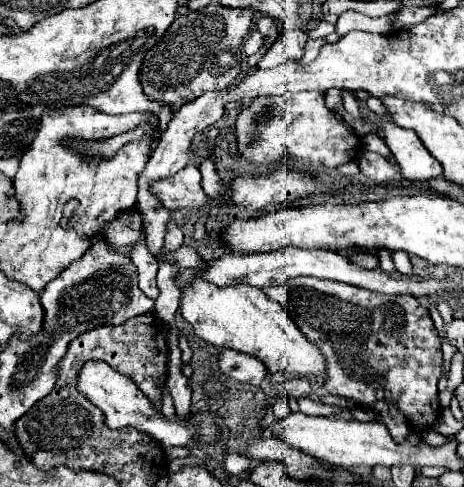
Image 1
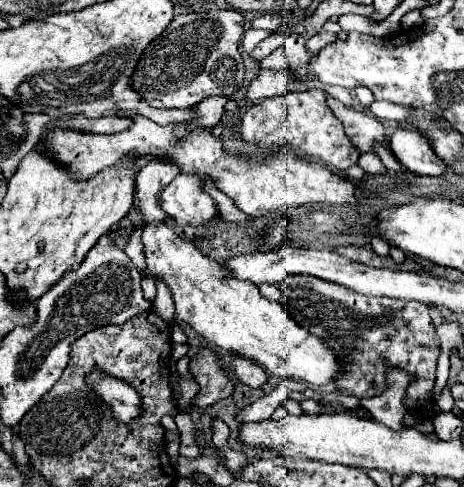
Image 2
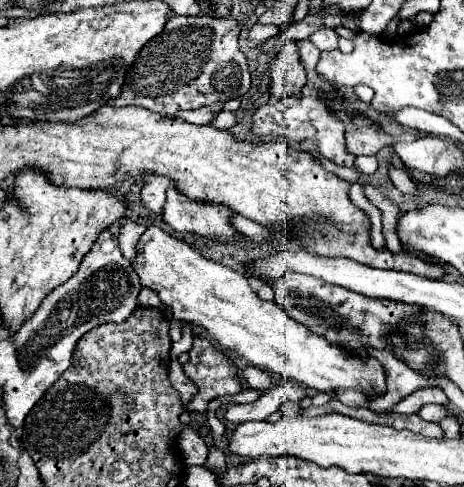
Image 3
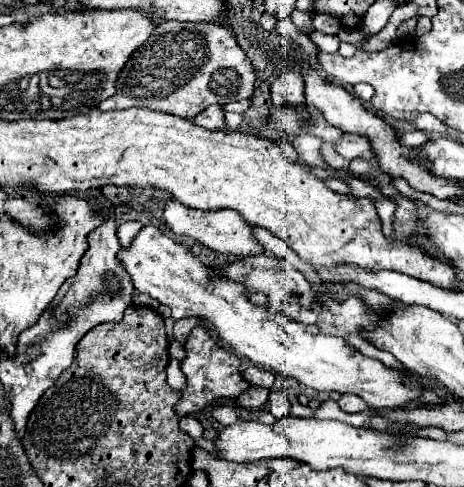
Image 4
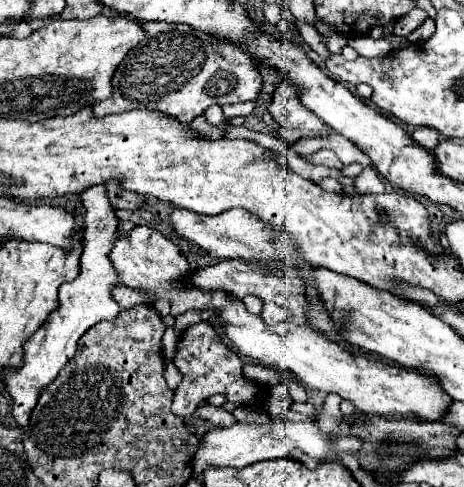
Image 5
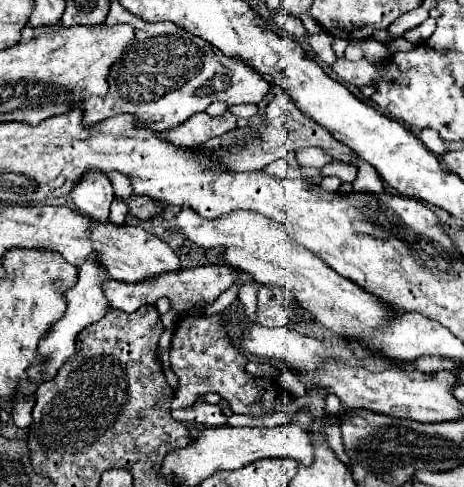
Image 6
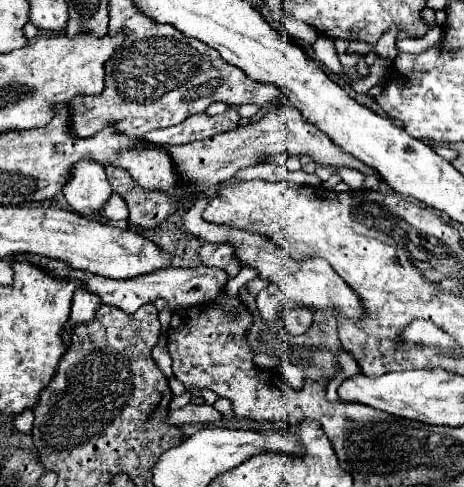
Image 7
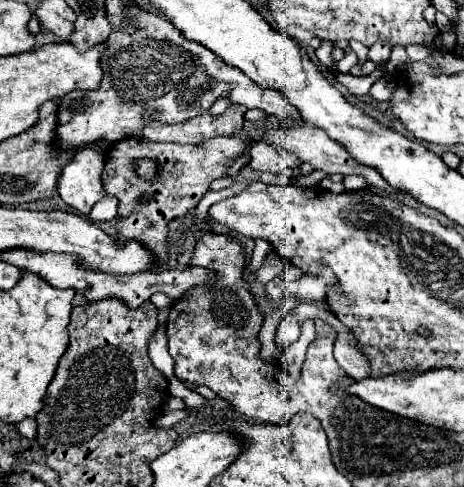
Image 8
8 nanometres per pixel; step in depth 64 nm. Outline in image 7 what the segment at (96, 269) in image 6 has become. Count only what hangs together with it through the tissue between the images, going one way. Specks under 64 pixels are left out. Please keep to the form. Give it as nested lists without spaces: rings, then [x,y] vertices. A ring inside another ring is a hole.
[[[80,286],[80,288],[76,290],[76,294],[74,294],[74,300],[72,300],[72,312],[70,312],[70,320],[68,320],[68,324],[66,324],[64,336],[68,334],[68,330],[70,330],[74,324],[92,320],[92,316],[94,316],[94,312],[96,312],[98,306],[100,306],[100,298],[88,294],[88,290]]]

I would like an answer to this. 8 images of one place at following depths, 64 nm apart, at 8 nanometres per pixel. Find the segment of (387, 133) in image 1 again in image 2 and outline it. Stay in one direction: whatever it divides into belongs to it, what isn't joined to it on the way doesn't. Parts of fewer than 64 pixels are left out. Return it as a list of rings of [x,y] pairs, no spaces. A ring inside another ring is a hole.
[[[398,128],[390,136],[390,148],[398,162],[402,162],[412,174],[440,176],[446,172],[446,162],[434,152],[430,140],[414,130]]]

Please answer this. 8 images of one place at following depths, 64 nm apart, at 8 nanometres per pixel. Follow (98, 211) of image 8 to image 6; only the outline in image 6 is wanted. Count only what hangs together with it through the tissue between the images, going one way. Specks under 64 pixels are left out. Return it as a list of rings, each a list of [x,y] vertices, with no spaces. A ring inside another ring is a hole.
[[[114,196],[112,206],[110,206],[110,222],[114,222],[114,224],[124,222],[122,218],[126,218],[126,214],[128,214],[128,212],[130,212],[128,204],[126,204],[120,196]]]

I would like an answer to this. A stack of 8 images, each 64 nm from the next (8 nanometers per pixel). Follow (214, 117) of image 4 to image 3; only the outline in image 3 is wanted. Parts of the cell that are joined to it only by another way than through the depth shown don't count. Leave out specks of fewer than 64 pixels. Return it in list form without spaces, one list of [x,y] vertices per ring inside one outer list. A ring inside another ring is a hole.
[[[210,106],[200,108],[196,112],[178,112],[176,116],[180,116],[182,120],[188,120],[190,124],[212,124],[212,120],[214,120]]]

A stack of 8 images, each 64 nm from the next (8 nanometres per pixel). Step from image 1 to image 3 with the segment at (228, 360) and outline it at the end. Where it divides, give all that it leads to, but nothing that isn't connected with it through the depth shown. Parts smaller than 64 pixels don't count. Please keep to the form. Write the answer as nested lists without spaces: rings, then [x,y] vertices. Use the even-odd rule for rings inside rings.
[[[248,366],[242,370],[242,378],[248,382],[250,388],[260,388],[260,390],[268,390],[272,386],[272,378],[268,372],[256,368],[256,366]]]

